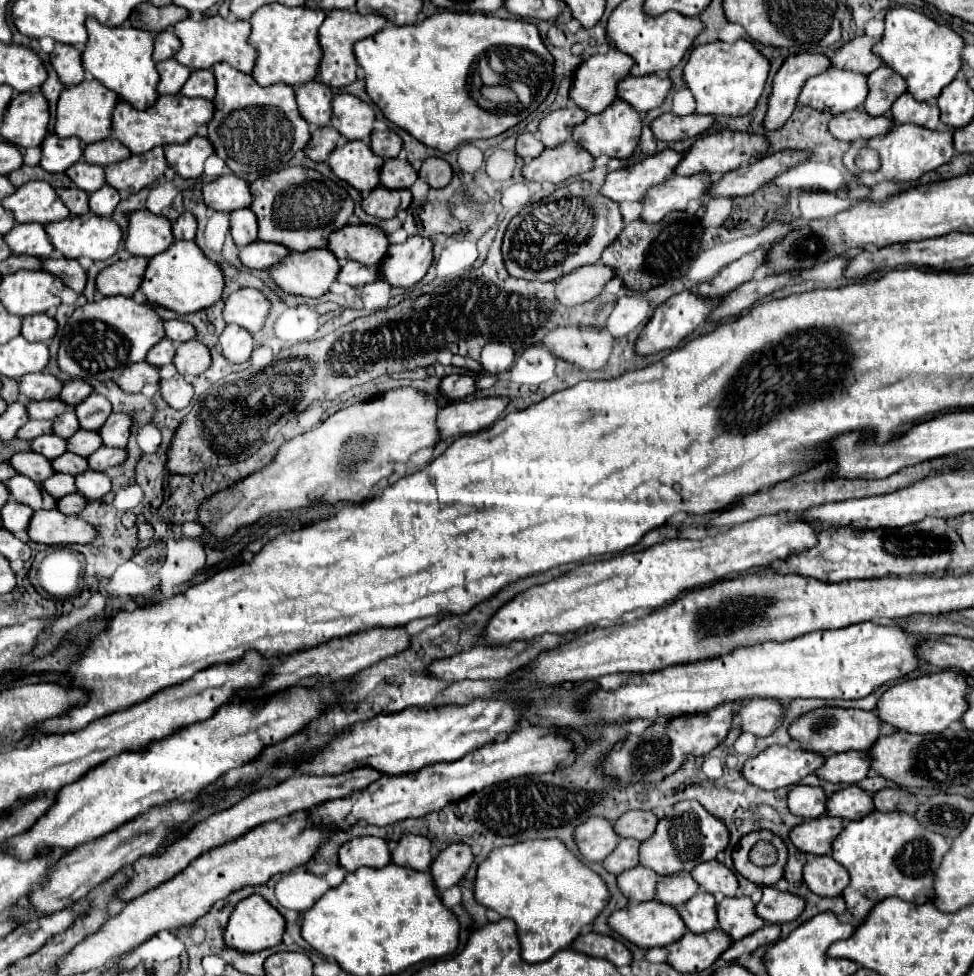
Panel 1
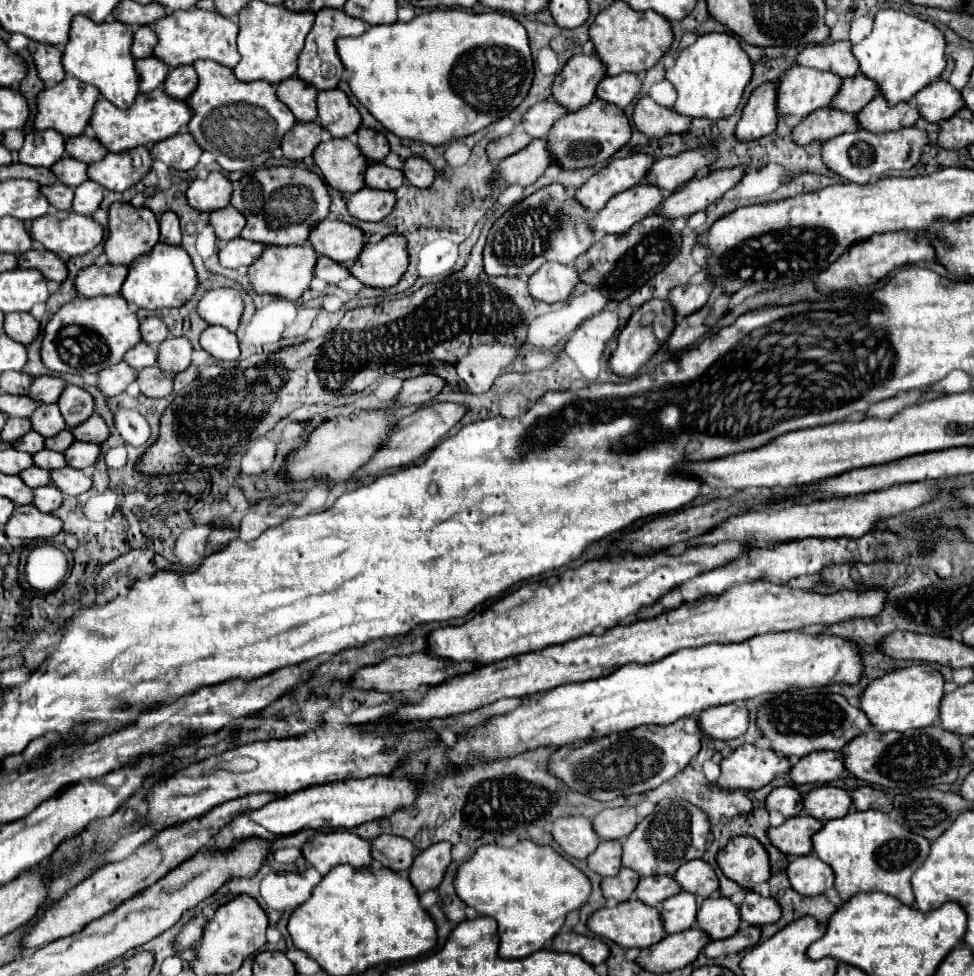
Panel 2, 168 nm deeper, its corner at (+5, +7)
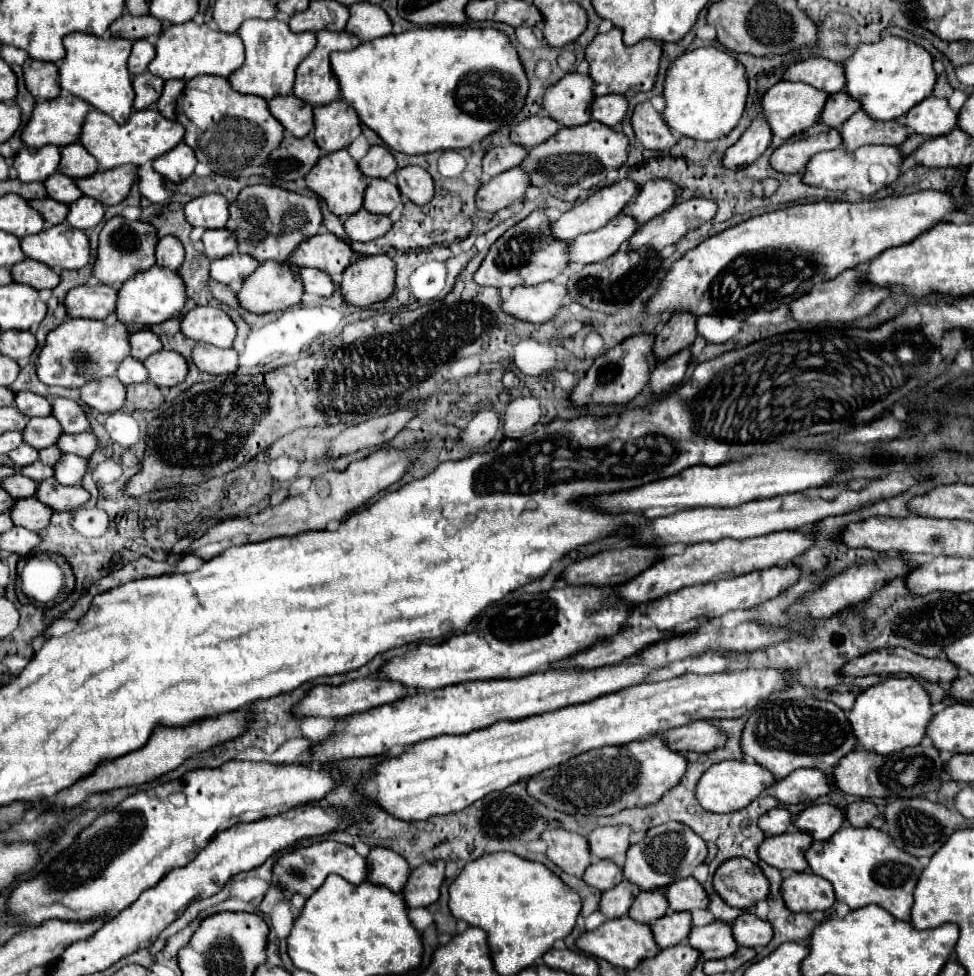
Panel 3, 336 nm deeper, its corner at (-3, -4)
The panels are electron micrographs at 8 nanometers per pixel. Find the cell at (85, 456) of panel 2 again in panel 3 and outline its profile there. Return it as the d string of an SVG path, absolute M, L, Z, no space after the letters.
M64 454L54 466L54 478L64 486L76 486L76 484L80 484L86 470L88 470L86 458L76 458L74 454Z

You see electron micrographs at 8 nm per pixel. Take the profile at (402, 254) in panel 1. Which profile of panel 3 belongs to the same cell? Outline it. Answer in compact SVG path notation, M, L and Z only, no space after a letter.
M388 256L358 258L342 272L342 298L358 308L384 302L394 290L396 266Z

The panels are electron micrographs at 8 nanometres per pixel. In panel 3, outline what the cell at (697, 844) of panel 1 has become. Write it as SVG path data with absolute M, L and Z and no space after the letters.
M668 822L656 828L650 828L646 836L628 848L624 862L624 878L636 884L640 890L666 888L668 882L676 882L680 878L692 876L694 868L700 866L706 858L706 842L700 840L688 826L680 826L678 822Z

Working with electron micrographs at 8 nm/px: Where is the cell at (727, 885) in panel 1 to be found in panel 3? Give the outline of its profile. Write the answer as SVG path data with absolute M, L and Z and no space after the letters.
M692 876L666 886L664 896L668 900L668 910L672 912L692 912L708 906L708 894Z

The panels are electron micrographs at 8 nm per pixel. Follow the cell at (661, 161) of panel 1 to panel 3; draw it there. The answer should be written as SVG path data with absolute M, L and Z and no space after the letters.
M620 180L610 186L600 188L588 196L582 204L564 212L558 220L550 224L550 236L554 240L572 240L580 234L594 232L602 228L610 218L620 214L620 210L638 194L638 186L632 180Z

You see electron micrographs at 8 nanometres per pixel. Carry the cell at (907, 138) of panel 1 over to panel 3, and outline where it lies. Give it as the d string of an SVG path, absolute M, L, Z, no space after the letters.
M862 146L852 154L844 154L840 148L836 148L830 152L814 154L804 168L802 182L808 186L818 186L826 190L840 190L840 192L856 190L862 196L872 196L880 188L890 186L900 176L902 160L904 158L896 146Z

